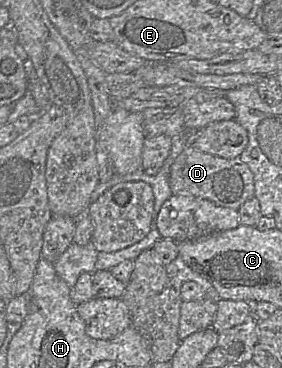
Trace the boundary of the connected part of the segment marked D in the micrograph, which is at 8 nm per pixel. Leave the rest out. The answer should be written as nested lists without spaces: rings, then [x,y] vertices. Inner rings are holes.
[[[188,145],[171,166],[170,188],[173,194],[192,195],[238,211],[245,201],[254,196],[254,179],[248,165],[239,157],[226,159]]]

